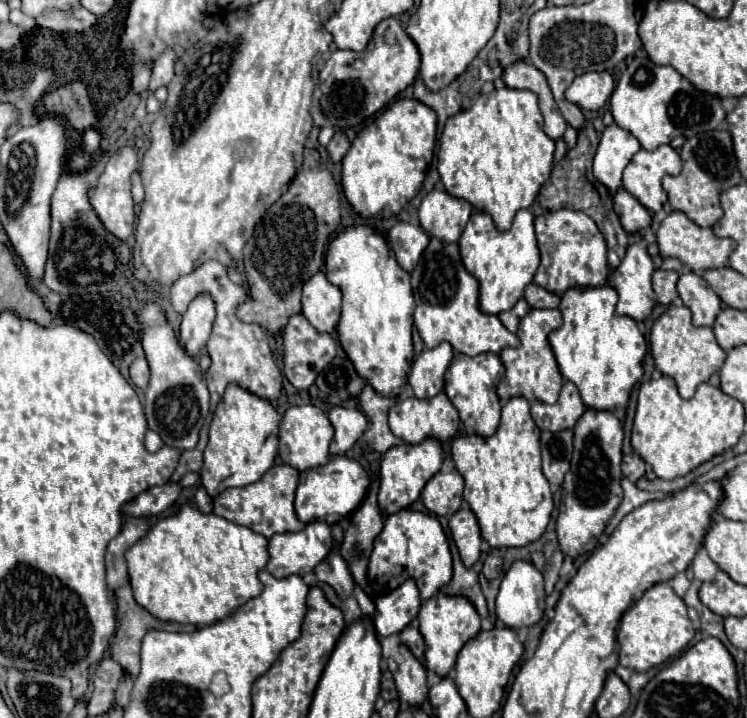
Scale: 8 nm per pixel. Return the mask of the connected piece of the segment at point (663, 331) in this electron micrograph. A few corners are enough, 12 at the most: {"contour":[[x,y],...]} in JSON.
{"contour":[[671,305],[651,329],[655,367],[691,399],[727,359],[711,327]]}

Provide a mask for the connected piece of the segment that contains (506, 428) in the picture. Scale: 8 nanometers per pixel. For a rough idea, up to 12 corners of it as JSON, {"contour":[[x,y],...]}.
{"contour":[[527,399],[453,439],[449,529],[465,567],[545,533],[553,495]]}

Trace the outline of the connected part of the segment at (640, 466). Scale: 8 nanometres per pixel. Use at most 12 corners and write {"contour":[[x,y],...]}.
{"contour":[[623,455],[623,475],[637,483],[645,475],[639,455]]}

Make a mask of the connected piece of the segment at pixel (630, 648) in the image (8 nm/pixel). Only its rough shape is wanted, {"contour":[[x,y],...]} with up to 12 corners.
{"contour":[[657,583],[623,615],[619,663],[663,665],[695,637],[687,605]]}

